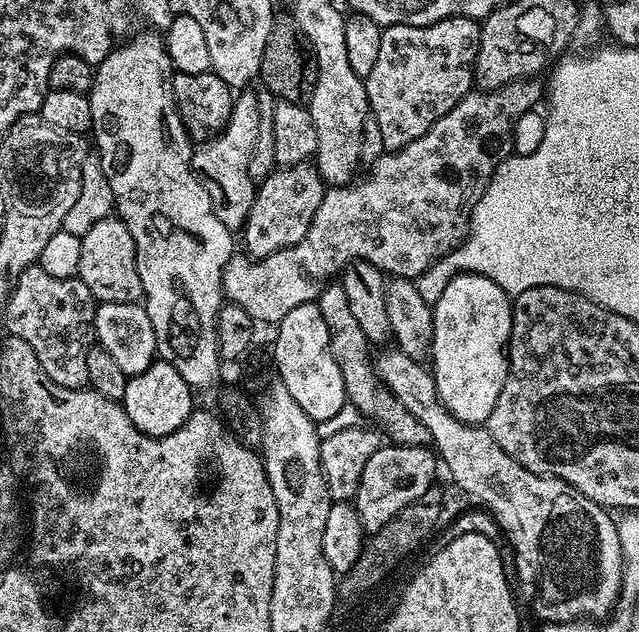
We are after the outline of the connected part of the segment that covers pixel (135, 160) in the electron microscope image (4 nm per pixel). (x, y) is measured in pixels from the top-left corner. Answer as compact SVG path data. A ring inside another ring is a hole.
M135 33L129 40L123 41L121 45L111 50L109 56L95 69L94 82L90 85L90 93L88 95L90 107L92 108L92 142L94 138L95 144L98 145L96 153L100 164L104 168L104 176L108 176L108 184L114 193L117 217L121 218L122 223L128 228L128 232L132 232L134 247L138 249L136 268L140 272L140 284L142 285L148 320L152 320L152 328L156 332L157 357L161 361L172 364L172 368L176 368L176 372L180 372L180 376L184 376L184 380L190 385L191 390L201 392L201 390L212 389L218 382L218 373L224 369L224 363L218 357L218 341L216 340L214 318L218 315L218 309L222 307L224 301L222 270L228 264L230 257L235 253L235 235L228 228L224 228L224 224L220 224L220 220L216 220L216 212L212 212L212 200L208 200L208 192L204 192L200 180L192 172L190 167L192 139L184 128L182 117L178 115L178 105L174 102L172 67L170 57L166 51L166 43L161 33L152 33L154 34Z

